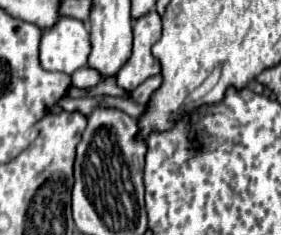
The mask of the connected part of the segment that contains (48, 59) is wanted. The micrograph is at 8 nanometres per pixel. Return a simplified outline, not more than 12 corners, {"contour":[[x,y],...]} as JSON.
{"contour":[[61,17],[39,45],[41,67],[71,75],[85,67],[89,31]]}

